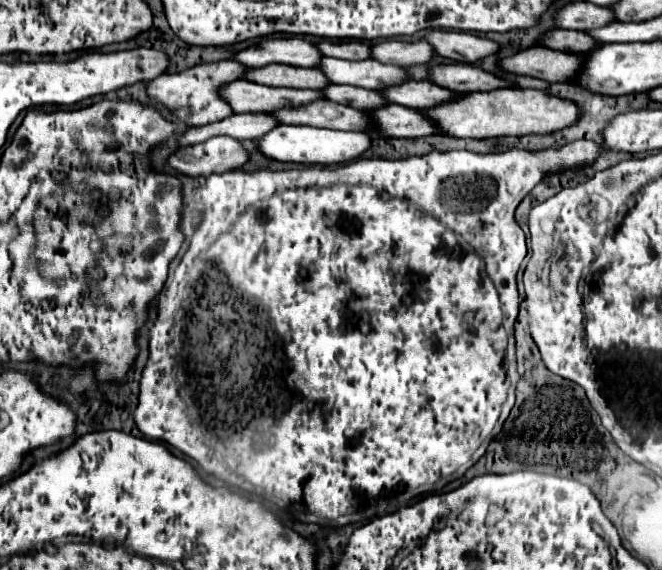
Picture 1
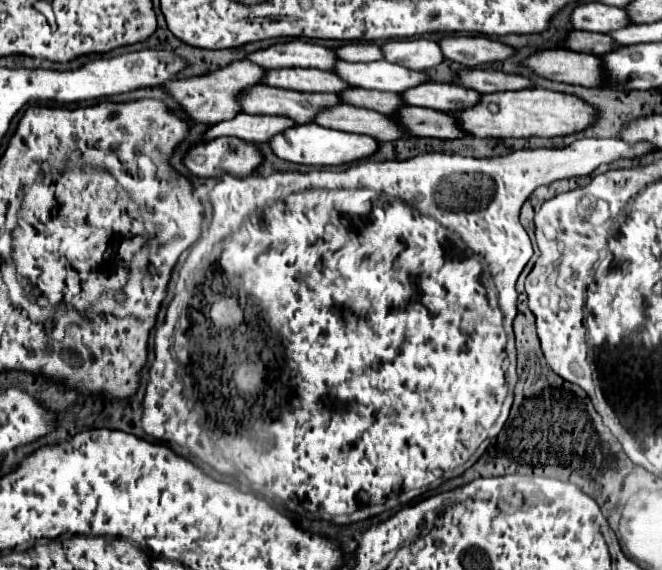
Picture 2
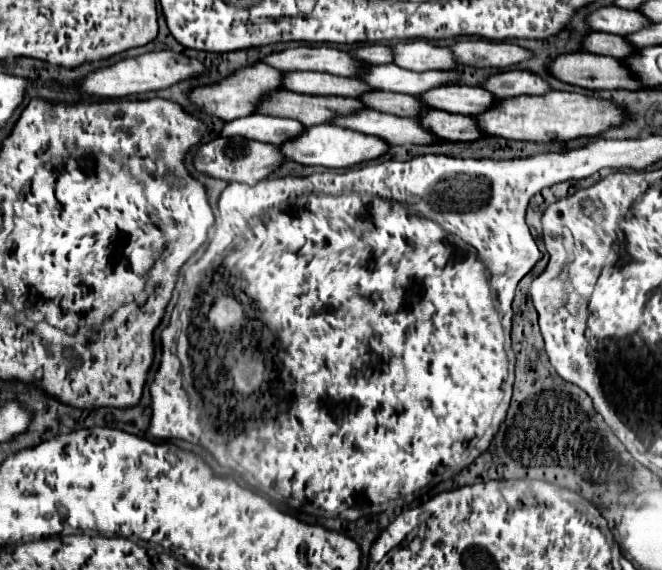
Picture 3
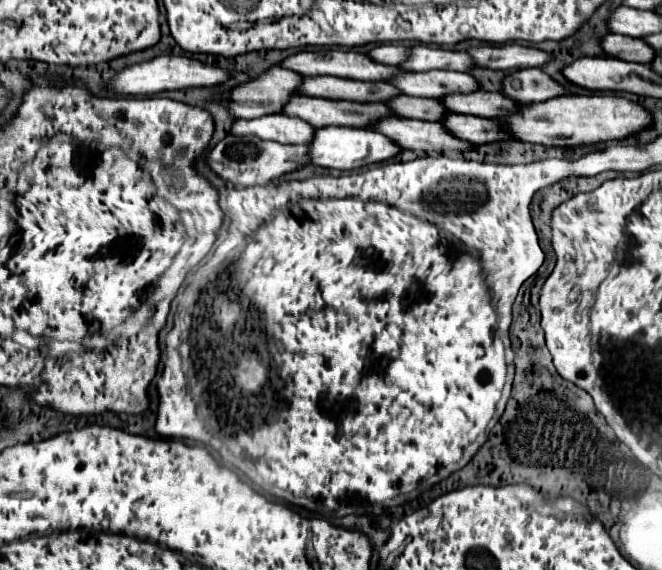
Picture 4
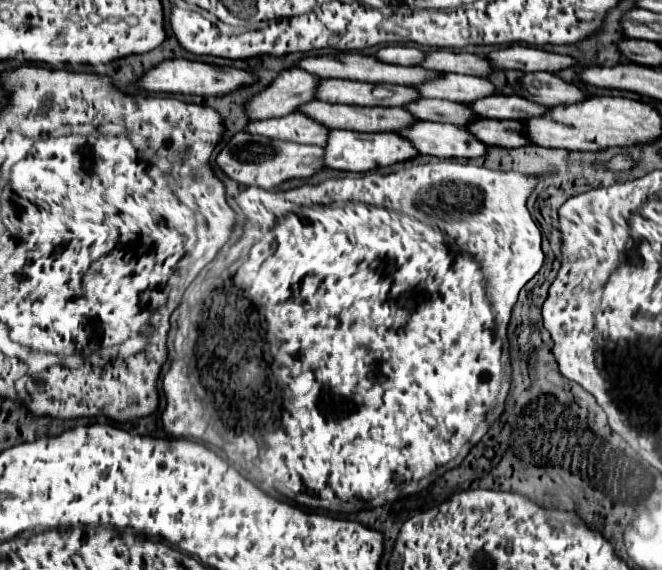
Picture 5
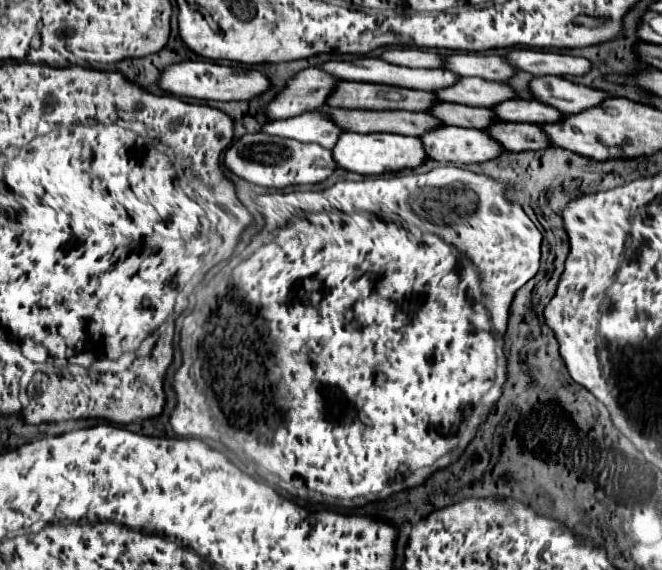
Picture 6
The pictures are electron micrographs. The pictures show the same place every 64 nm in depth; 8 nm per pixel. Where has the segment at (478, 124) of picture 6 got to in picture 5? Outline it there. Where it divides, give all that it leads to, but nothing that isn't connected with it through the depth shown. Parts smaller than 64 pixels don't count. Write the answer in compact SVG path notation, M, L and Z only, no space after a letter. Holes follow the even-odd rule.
M418 98L416 102L410 102L404 106L412 116L418 120L430 120L430 122L448 122L456 126L464 126L464 122L472 122L476 114L456 102L450 100L430 100L430 98Z

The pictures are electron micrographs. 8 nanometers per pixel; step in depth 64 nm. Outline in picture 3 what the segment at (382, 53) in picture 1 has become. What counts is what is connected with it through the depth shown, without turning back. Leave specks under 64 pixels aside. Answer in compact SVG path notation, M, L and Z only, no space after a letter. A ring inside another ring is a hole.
M410 40L390 46L394 54L394 64L406 70L450 70L456 60L448 48L434 46L428 40Z

